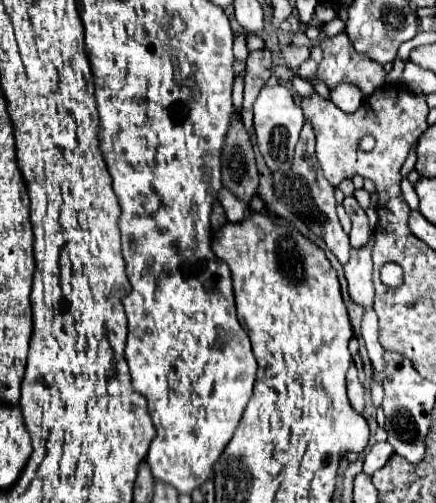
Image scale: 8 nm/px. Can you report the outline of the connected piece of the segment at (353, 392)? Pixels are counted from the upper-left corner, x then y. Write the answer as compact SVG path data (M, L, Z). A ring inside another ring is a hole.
M350 367L348 377L346 377L346 383L348 383L348 399L350 399L352 407L354 407L354 411L362 413L364 411L364 387L358 381L356 367Z

